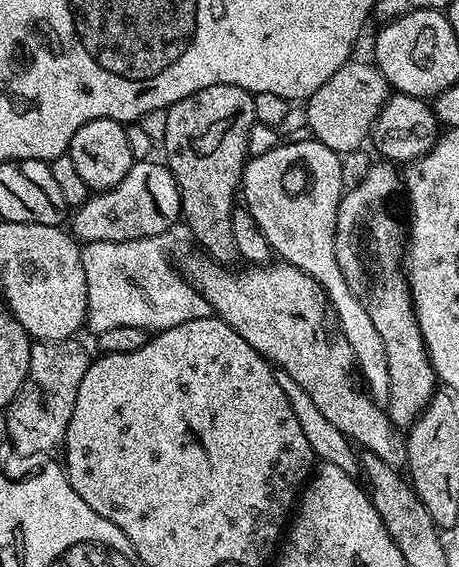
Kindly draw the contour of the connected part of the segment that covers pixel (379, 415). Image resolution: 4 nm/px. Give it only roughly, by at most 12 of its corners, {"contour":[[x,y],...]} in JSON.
{"contour":[[286,261],[182,273],[348,440],[403,470],[319,281]]}

